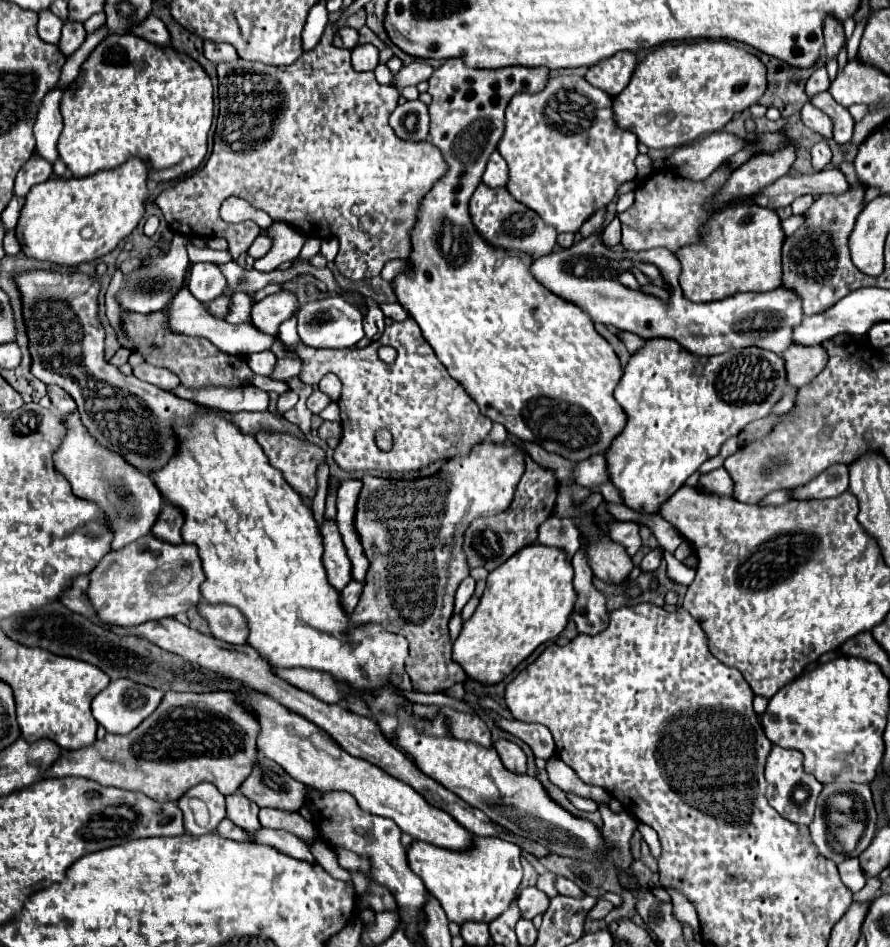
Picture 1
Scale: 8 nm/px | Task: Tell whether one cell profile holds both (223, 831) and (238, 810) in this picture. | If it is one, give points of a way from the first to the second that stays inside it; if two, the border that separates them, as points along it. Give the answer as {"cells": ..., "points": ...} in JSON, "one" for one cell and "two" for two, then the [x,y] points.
{"cells":"two","points":[[226,818],[230,819],[230,821],[234,823],[235,826],[238,826],[240,829],[243,829],[249,835],[250,839]]}

